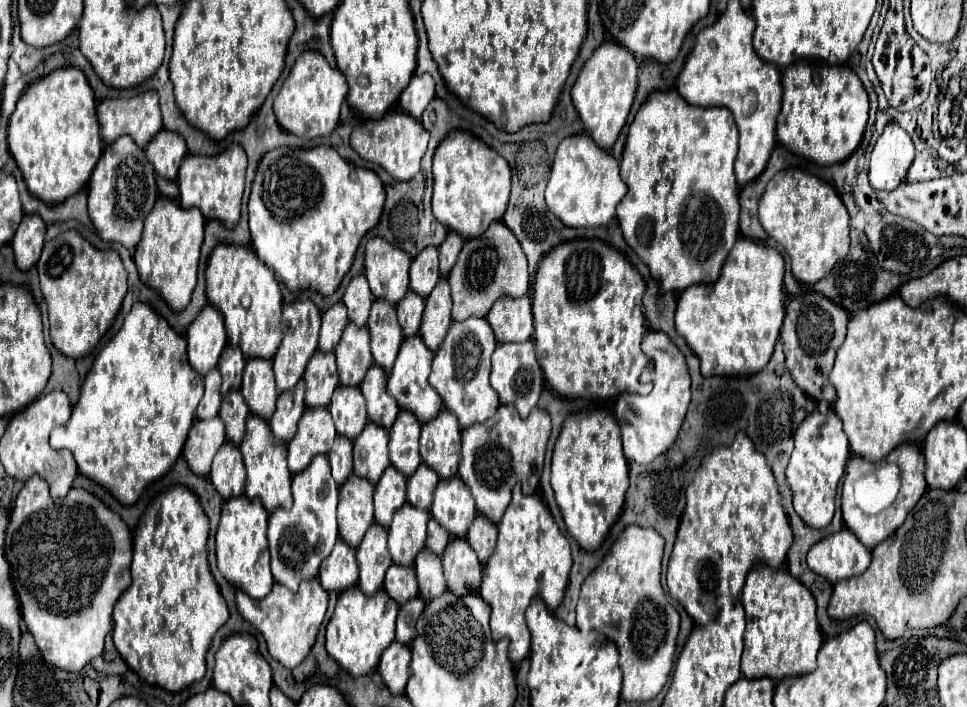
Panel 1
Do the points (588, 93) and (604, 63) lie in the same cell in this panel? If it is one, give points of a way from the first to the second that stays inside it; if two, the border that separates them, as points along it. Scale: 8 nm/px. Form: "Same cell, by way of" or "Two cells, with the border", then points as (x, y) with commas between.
Same cell, by way of (595, 71)

